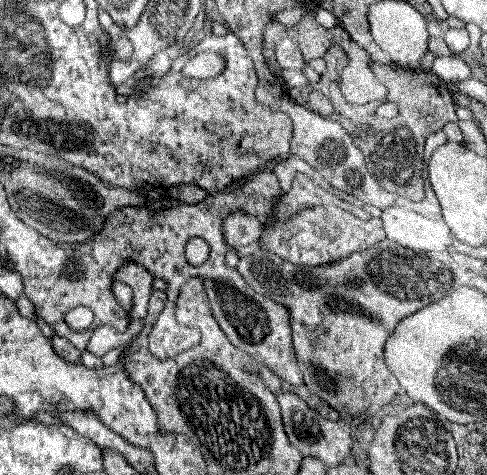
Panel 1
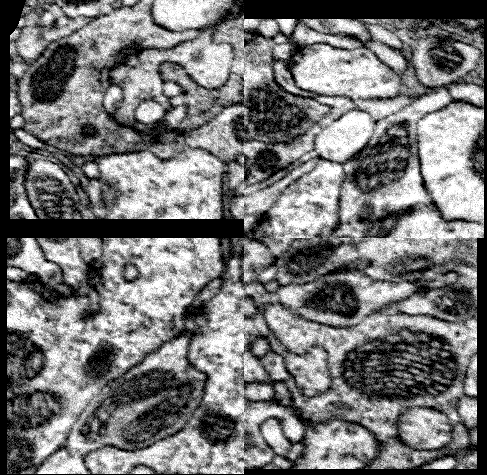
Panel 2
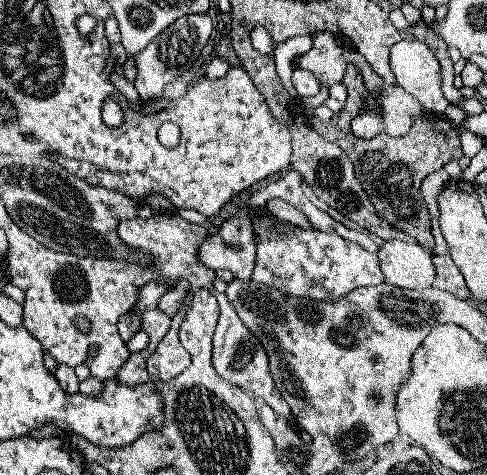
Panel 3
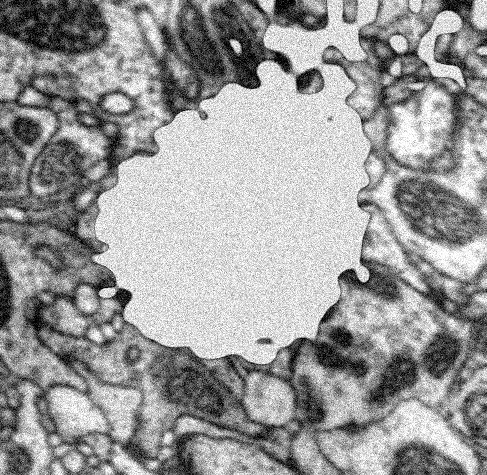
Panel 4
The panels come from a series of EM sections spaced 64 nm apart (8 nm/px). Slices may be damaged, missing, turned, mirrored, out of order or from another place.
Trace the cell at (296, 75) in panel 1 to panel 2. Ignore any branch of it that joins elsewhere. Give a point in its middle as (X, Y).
(173, 118)

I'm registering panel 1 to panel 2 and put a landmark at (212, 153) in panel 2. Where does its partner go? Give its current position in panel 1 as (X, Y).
(290, 131)

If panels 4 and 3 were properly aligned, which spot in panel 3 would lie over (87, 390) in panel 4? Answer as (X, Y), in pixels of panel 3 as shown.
(399, 85)

